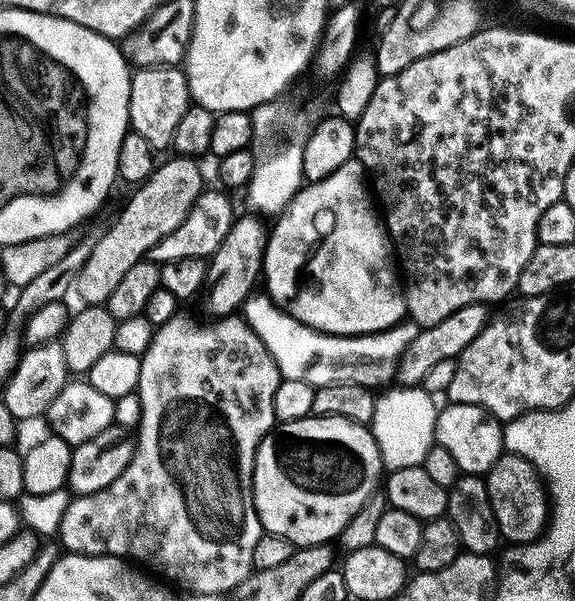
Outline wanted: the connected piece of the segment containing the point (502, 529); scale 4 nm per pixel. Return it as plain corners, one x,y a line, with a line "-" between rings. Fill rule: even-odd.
504,452
485,475
489,503
493,503
493,515
497,519
499,536
512,546
528,545
542,537
549,520
549,494
547,486
536,469
516,453

